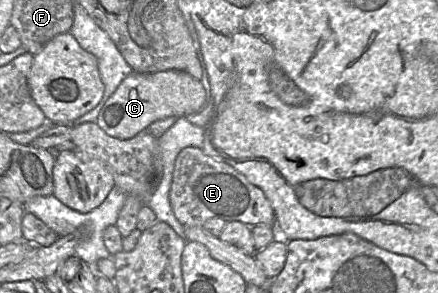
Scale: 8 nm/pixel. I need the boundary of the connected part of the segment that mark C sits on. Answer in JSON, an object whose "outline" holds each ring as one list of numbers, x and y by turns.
{"outline":[[167,70,156,73,132,71,121,81,101,109,97,124,118,139,131,139,157,120,186,117,198,112,205,104,206,93,201,81,185,71]]}

